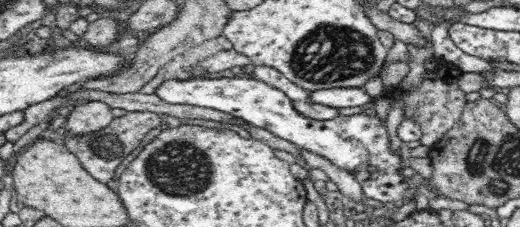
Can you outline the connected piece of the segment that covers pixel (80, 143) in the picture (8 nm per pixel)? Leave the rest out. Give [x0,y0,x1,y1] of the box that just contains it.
[63,111,162,184]

